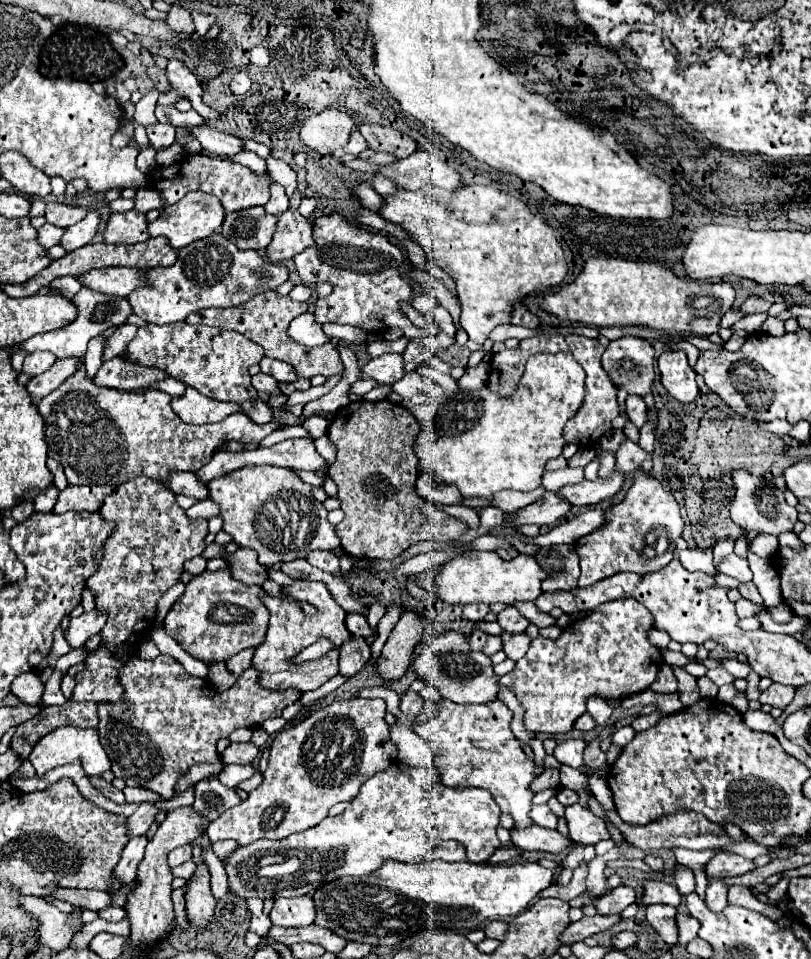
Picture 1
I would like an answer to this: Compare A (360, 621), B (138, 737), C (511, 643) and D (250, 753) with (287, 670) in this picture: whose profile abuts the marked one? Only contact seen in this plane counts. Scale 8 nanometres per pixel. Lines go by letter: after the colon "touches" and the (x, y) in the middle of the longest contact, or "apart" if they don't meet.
A: touches (346, 625)
B: touches (272, 689)
C: apart
D: apart

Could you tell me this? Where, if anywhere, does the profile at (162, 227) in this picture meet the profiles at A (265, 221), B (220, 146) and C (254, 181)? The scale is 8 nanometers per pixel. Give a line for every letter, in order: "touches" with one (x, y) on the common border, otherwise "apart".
A: touches (222, 222)
B: apart
C: touches (200, 191)

